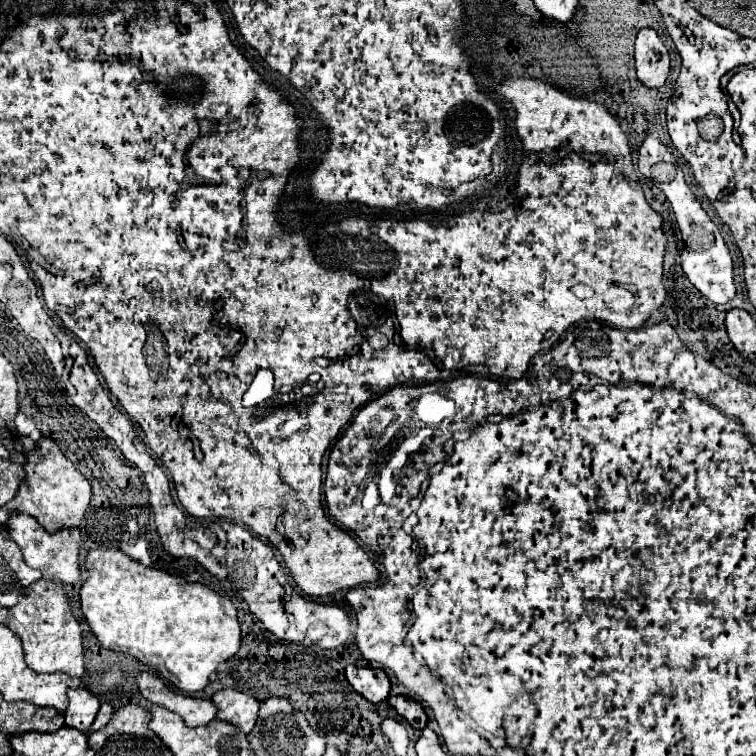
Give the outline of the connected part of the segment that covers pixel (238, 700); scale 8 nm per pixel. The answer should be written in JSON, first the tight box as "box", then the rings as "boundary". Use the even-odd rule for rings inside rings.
{"box":[213,688,259,734],"boundary":[[[225,688],[213,694],[213,704],[217,708],[217,718],[225,720],[237,728],[241,728],[245,734],[251,732],[255,720],[257,720],[257,710],[259,702],[239,690]]]}

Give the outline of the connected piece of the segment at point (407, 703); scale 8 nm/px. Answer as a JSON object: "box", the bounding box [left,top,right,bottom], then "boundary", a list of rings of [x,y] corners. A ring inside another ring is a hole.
{"box":[389,696,429,730],"boundary":[[[389,696],[389,704],[397,710],[399,716],[403,716],[415,730],[423,730],[429,720],[427,720],[427,714],[423,710],[421,704],[405,698],[405,696]]]}

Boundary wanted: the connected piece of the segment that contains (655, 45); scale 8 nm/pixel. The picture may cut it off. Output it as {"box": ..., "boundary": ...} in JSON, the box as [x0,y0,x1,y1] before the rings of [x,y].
{"box":[635,28,669,88],"boundary":[[[643,28],[635,40],[637,78],[647,88],[659,88],[669,76],[669,52],[653,28]]]}

